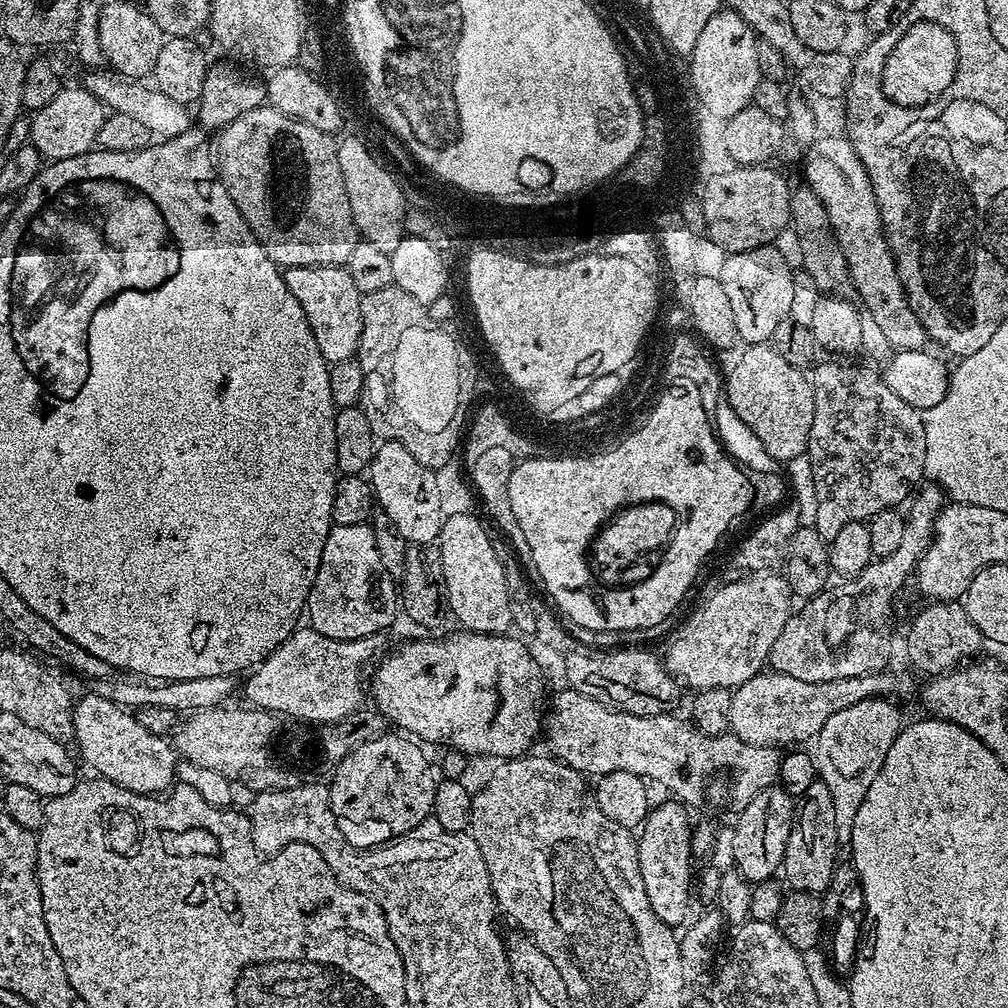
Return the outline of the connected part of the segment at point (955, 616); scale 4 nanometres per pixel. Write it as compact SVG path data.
M937 600L927 606L929 608L922 609L908 628L908 660L917 673L928 672L929 677L939 676L981 655L980 647L985 647L986 641L978 626L970 622L963 603Z

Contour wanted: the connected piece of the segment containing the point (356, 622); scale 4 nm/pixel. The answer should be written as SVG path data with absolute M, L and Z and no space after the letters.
M333 524L326 538L326 546L322 546L322 562L318 562L318 574L314 574L312 589L308 595L307 623L318 630L318 634L326 634L326 638L364 640L367 636L376 636L383 628L390 627L396 620L396 612L398 616L398 584L382 566L372 525Z

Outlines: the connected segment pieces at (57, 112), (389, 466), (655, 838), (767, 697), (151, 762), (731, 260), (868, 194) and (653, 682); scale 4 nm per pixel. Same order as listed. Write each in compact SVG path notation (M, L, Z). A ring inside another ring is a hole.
M61 86L58 94L46 102L46 106L35 109L32 120L32 136L30 142L40 151L45 161L65 160L75 156L85 156L97 147L98 130L102 130L102 122L106 115L103 102L90 90L83 86L68 88Z
M385 440L377 447L370 465L370 483L377 505L390 516L408 544L430 544L439 537L442 515L434 471L422 466L406 446Z
M668 798L665 804L660 804L651 809L638 832L636 849L638 850L638 866L642 870L642 886L646 886L646 898L650 898L650 910L658 914L662 922L676 930L688 916L692 908L692 830L693 821L688 821L689 809L675 798Z
M885 670L883 672L862 674L854 678L834 678L834 682L802 682L798 678L790 678L781 672L762 671L754 678L750 678L750 682L738 685L732 693L729 720L731 735L742 738L742 742L747 744L766 746L767 748L781 746L780 744L788 744L784 746L803 745L800 743L803 740L811 741L815 738L819 731L822 730L822 726L834 714L838 713L838 710L844 710L856 702L861 702L861 700L868 697L895 698L897 701L900 701L910 699L915 692L917 695L918 684L916 688L915 682L912 681L913 673L911 671L908 672L900 672L895 676L892 670Z
M89 694L75 701L72 709L72 721L74 722L74 744L80 747L79 759L89 764L93 768L97 777L114 782L118 786L122 786L131 792L138 794L164 794L173 787L172 779L176 776L176 764L178 765L178 757L174 751L173 745L168 744L156 732L151 732L146 725L140 720L135 720L131 711L119 708L114 702L110 702L106 698Z
M771 243L758 248L729 252L723 257L718 275L722 290L734 309L737 337L745 345L767 344L771 341L778 322L789 319L793 305L794 268Z
M821 135L803 157L804 180L820 196L822 206L829 215L829 222L840 243L849 266L849 276L856 288L859 303L872 312L875 321L896 350L924 348L928 332L918 314L910 306L900 272L896 269L896 257L888 247L884 223L880 220L880 207L874 198L870 178L854 154L852 143L843 135Z
M624 646L620 652L596 652L586 654L570 653L563 657L564 676L567 687L586 694L610 708L639 716L662 716L677 711L680 704L682 685L664 666L663 659L640 648Z

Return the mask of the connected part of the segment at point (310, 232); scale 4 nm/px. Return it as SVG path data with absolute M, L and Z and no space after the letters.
M261 106L244 112L234 122L230 122L219 133L220 152L218 148L218 175L220 183L226 186L228 199L234 202L237 213L250 226L254 238L266 250L268 255L281 269L297 268L298 266L344 266L350 254L354 254L354 246L358 242L358 233L354 226L354 218L350 214L350 198L346 198L346 182L342 178L342 166L338 166L337 137L330 132L323 132L293 116L282 114L271 106Z

